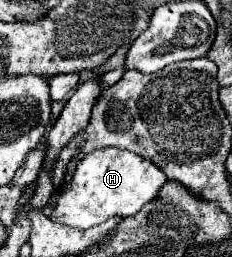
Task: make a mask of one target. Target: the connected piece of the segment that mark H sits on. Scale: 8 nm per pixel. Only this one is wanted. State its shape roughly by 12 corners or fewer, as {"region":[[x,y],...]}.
{"region":[[127,150],[77,162],[49,218],[77,230],[127,218],[167,176]]}

